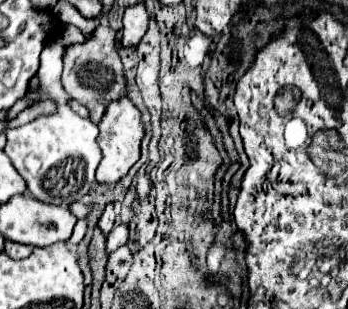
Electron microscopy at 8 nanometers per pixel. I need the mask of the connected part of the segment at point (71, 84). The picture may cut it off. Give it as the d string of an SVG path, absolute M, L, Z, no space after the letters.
M106 19L100 23L100 27L94 31L94 35L90 39L86 39L86 43L66 47L62 83L66 85L66 91L76 101L80 101L82 105L86 105L90 109L90 121L94 121L94 123L98 123L102 119L110 101L116 101L116 99L122 99L128 95L122 61L116 51L116 31L108 25Z

